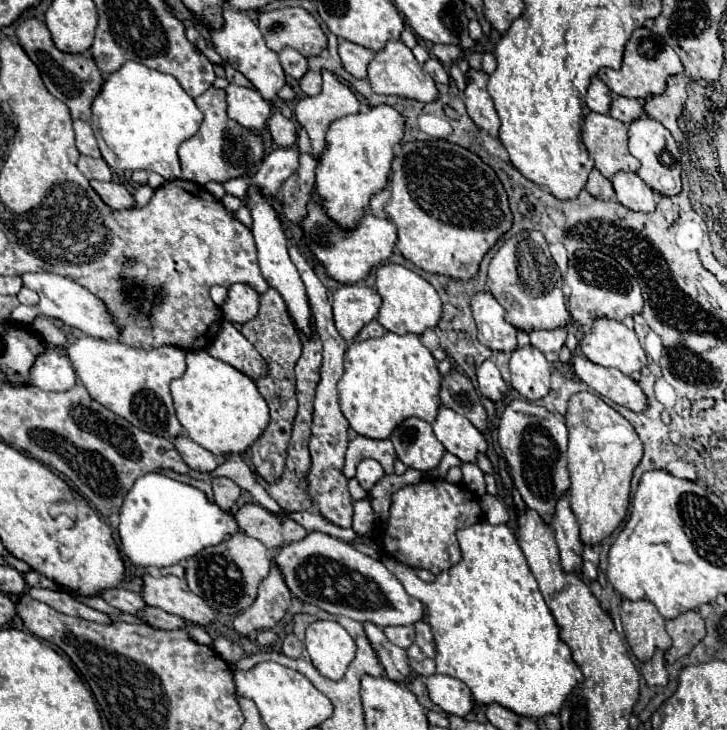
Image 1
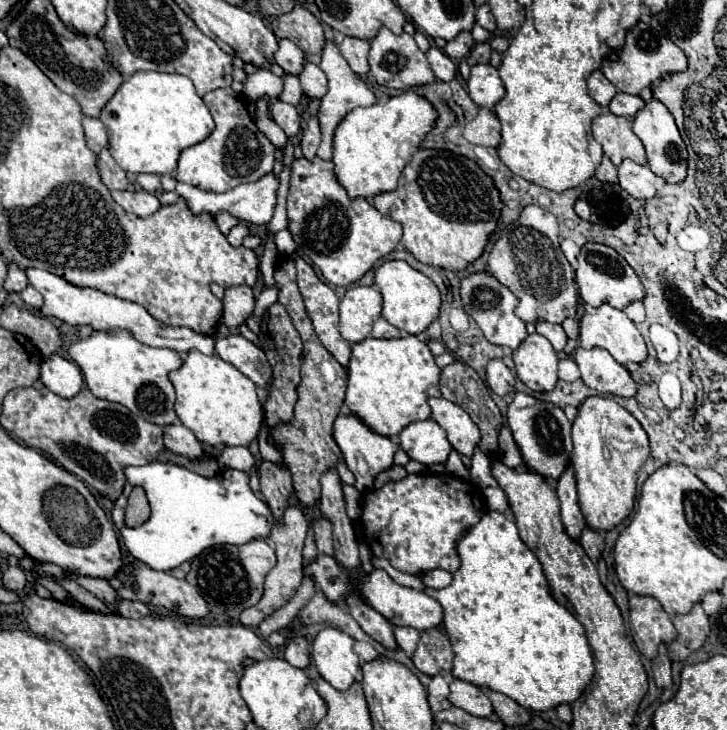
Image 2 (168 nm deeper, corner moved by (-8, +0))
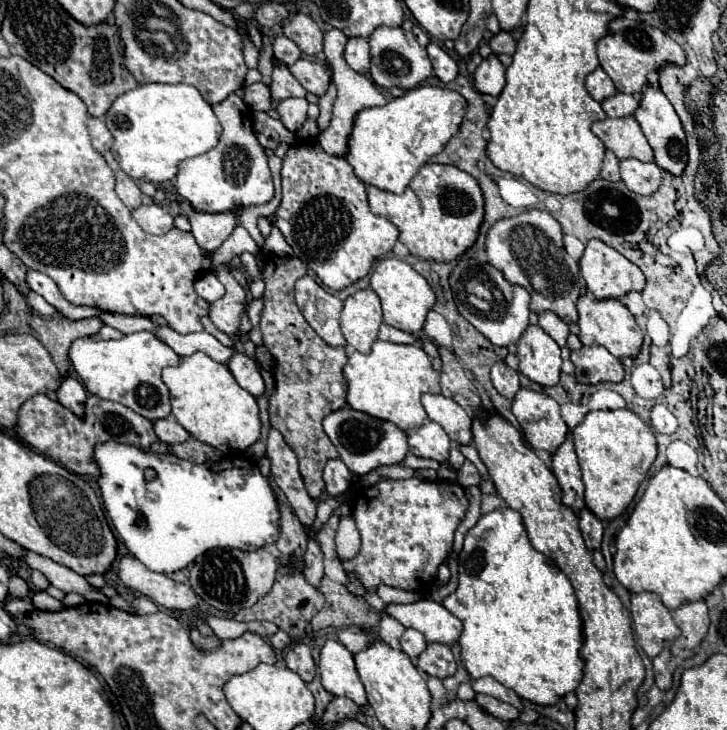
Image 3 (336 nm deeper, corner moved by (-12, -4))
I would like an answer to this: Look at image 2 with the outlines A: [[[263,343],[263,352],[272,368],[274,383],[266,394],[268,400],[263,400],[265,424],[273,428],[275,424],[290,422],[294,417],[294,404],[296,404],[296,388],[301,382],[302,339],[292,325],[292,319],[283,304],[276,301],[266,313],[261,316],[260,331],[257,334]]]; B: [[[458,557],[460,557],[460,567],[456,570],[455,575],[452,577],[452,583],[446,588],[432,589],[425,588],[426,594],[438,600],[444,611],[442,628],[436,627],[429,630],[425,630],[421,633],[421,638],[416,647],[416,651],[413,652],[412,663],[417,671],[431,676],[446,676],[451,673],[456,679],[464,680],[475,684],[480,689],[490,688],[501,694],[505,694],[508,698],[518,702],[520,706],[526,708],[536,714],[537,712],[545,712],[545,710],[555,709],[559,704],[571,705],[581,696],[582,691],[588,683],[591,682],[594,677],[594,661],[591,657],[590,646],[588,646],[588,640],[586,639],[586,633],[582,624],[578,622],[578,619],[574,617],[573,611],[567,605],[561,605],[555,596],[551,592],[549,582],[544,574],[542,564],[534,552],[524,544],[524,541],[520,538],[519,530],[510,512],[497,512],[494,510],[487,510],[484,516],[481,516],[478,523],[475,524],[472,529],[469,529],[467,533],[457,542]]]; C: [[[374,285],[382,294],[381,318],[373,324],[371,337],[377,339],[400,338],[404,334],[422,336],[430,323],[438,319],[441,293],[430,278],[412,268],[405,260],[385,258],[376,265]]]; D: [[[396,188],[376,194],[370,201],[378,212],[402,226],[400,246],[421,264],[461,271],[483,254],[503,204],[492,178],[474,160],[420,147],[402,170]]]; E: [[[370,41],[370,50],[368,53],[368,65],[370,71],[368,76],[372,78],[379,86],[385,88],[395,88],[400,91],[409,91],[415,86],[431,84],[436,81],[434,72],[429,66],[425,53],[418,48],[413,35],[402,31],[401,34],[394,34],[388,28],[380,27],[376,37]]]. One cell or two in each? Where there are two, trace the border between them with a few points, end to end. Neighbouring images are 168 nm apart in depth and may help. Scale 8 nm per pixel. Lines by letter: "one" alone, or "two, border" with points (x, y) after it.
A: one
B: two, border (442, 628), (454, 654), (451, 672)
C: two, border (381, 317), (383, 316), (404, 333)
D: one
E: one

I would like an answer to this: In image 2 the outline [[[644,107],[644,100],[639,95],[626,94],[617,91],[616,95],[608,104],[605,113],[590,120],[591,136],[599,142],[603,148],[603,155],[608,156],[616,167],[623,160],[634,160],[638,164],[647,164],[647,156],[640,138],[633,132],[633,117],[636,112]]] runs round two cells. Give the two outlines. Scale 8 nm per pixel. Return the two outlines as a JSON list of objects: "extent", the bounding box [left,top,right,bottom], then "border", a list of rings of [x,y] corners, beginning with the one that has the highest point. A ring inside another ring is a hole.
[{"extent":[607,91,644,119],"border":[[[617,91],[616,95],[607,106],[607,111],[615,116],[633,119],[636,112],[644,107],[644,100],[639,95],[626,94],[626,92]]]},{"extent":[590,111,647,167],"border":[[[610,111],[590,120],[591,136],[603,148],[616,167],[623,160],[634,160],[638,164],[647,164],[647,156],[640,138],[633,132],[633,121],[623,116],[615,116]]]}]

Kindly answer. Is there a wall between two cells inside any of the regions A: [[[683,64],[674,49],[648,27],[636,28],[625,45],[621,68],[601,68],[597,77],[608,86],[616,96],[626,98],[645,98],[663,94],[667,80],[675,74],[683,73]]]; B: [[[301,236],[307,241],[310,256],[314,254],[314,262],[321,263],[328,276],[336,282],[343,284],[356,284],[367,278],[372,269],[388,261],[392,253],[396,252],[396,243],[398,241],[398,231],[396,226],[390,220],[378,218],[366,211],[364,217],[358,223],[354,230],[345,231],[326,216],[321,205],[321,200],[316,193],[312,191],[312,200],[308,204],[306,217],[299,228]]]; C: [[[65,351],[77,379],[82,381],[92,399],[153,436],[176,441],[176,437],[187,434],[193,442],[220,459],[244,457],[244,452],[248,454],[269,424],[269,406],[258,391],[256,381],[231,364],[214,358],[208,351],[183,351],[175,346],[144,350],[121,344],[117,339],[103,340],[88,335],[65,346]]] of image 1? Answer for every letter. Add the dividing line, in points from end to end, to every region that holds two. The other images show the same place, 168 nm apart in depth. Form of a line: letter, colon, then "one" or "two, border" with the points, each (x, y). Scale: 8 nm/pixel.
A: one
B: one
C: two, border (185, 351), (185, 371), (181, 376), (176, 377), (169, 386), (176, 417), (184, 433)

